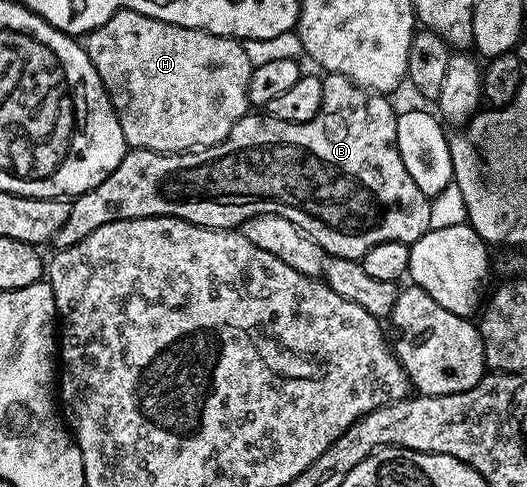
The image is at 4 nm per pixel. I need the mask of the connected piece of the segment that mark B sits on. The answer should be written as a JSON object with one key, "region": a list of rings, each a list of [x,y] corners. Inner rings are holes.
{"region":[[[327,74],[322,79],[322,84],[324,85],[324,101],[320,105],[320,113],[316,113],[312,121],[289,123],[273,119],[272,116],[265,113],[248,113],[240,121],[236,121],[236,125],[232,125],[232,133],[228,133],[224,141],[211,147],[184,151],[176,155],[168,155],[160,151],[127,150],[120,165],[116,165],[116,169],[112,169],[112,173],[108,173],[108,177],[104,177],[100,185],[88,189],[71,202],[68,221],[64,221],[64,225],[60,225],[60,229],[54,234],[53,246],[63,251],[84,241],[92,233],[96,233],[100,225],[108,225],[112,221],[124,221],[125,219],[147,219],[157,215],[167,215],[169,219],[183,219],[197,227],[217,227],[219,229],[241,228],[243,223],[257,215],[284,217],[292,221],[292,225],[296,225],[308,237],[312,237],[312,241],[316,241],[316,245],[320,245],[327,256],[336,259],[361,260],[362,255],[368,253],[368,249],[372,249],[372,245],[380,245],[384,241],[400,241],[407,245],[416,242],[426,231],[431,230],[429,225],[431,200],[424,193],[420,193],[416,181],[412,181],[408,169],[404,169],[404,161],[400,161],[400,153],[396,145],[396,121],[399,112],[394,111],[393,105],[386,100],[385,94],[365,91],[360,85],[356,85],[343,75]]]}

